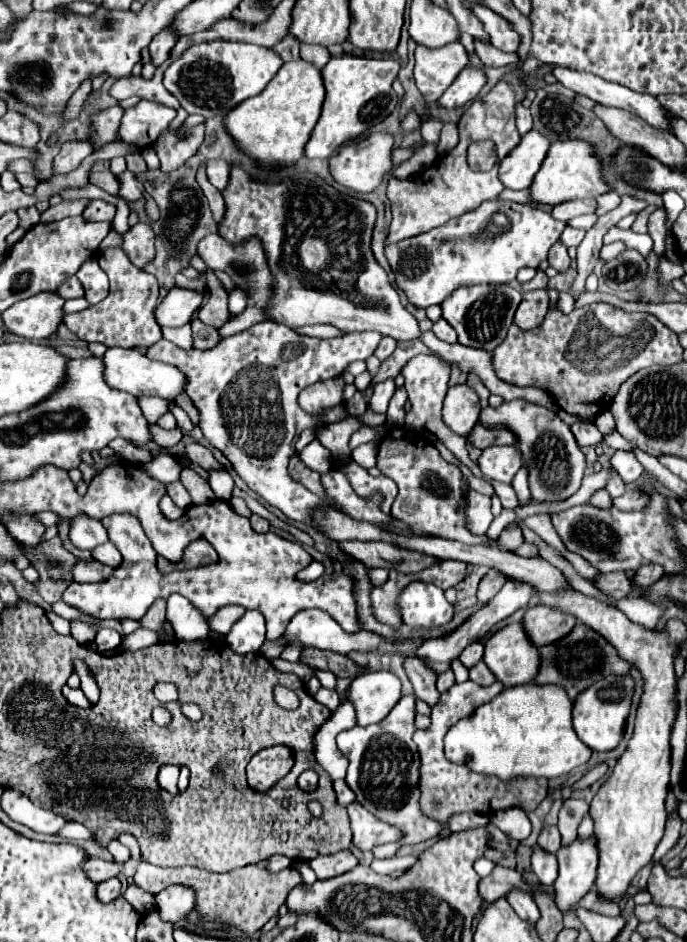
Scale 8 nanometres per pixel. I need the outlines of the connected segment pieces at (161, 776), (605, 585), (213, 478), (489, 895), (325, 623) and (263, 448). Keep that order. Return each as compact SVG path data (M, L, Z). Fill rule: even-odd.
M164 765L160 767L157 780L160 788L168 791L172 795L179 793L178 778L180 767L174 765Z
M608 572L608 574L596 574L594 586L602 590L604 594L612 598L626 598L632 590L630 580L626 578L626 572Z
M227 470L209 471L209 485L216 498L228 501L235 486L234 480Z
M496 866L490 876L482 878L478 882L478 892L484 898L484 902L494 902L498 896L504 898L514 886L522 888L526 892L532 892L532 888L528 884L524 884L522 876L516 870L504 868L504 866Z
M302 610L302 612L298 612L298 614L290 620L290 624L288 624L284 636L290 640L290 644L286 646L286 650L282 652L280 658L288 660L288 662L298 662L298 660L300 660L300 650L302 650L302 646L314 646L314 648L332 650L332 652L338 652L338 654L348 654L348 652L352 652L352 650L364 650L364 652L374 650L374 652L382 652L382 654L394 652L394 654L408 654L408 656L412 656L412 654L416 652L416 648L422 644L422 640L414 640L414 642L408 640L408 642L392 644L392 642L382 640L380 636L376 636L376 634L372 634L372 632L354 632L354 634L348 634L348 632L344 632L330 616L328 616L326 612L322 612L322 610Z
M260 322L236 336L224 338L216 348L210 348L210 350L182 350L162 338L154 346L148 348L146 356L150 356L152 360L168 362L184 374L186 392L192 404L200 412L198 426L202 428L206 440L232 462L238 476L254 492L260 494L268 504L282 510L290 520L302 522L308 528L322 532L322 528L314 522L314 512L318 508L324 508L326 502L318 498L316 494L312 494L302 484L294 482L286 470L288 460L294 454L294 442L298 440L300 432L306 428L312 428L312 430L322 428L318 426L318 422L314 422L314 418L310 418L298 406L298 392L316 380L328 380L332 376L340 376L346 370L346 366L354 360L366 360L368 356L374 354L380 340L382 336L372 334L372 332L358 332L358 334L348 334L340 338L318 340L318 338L300 336L292 328L278 322Z

